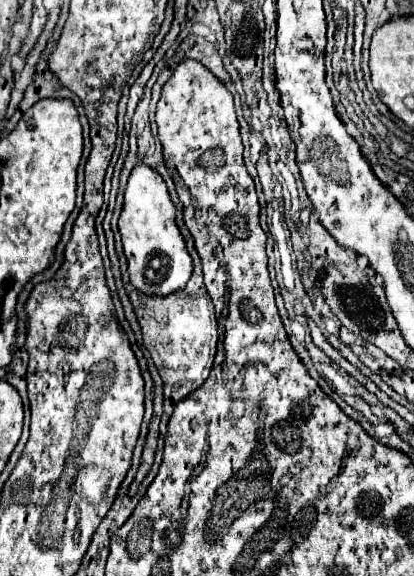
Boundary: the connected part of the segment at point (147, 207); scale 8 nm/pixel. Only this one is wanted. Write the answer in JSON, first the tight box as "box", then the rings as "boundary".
{"box":[119,165,193,295],"boundary":[[[135,165],[125,189],[125,203],[119,217],[119,231],[135,289],[151,295],[183,289],[193,273],[193,259],[175,223],[177,209],[169,197],[163,177],[149,165]]]}

